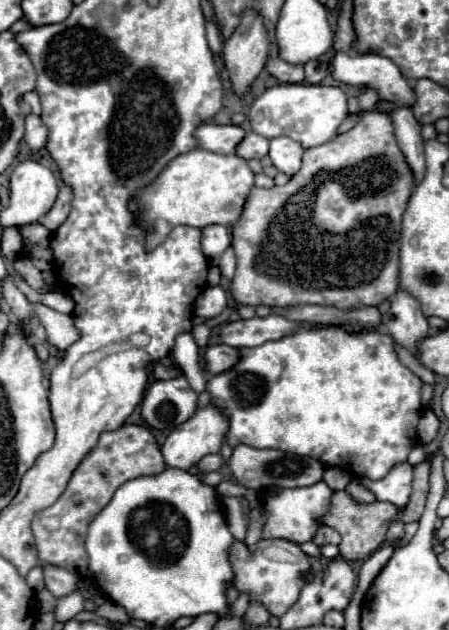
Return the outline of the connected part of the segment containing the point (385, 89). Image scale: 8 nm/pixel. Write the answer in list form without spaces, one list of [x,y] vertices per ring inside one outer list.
[[[341,51],[335,55],[333,59],[333,77],[341,83],[347,83],[347,85],[361,85],[361,87],[373,87],[379,91],[381,99],[385,101],[393,101],[393,103],[399,103],[399,105],[413,105],[415,103],[415,91],[413,87],[409,85],[409,81],[401,75],[399,67],[383,57],[383,55],[375,55],[375,53],[355,53],[355,51]]]

